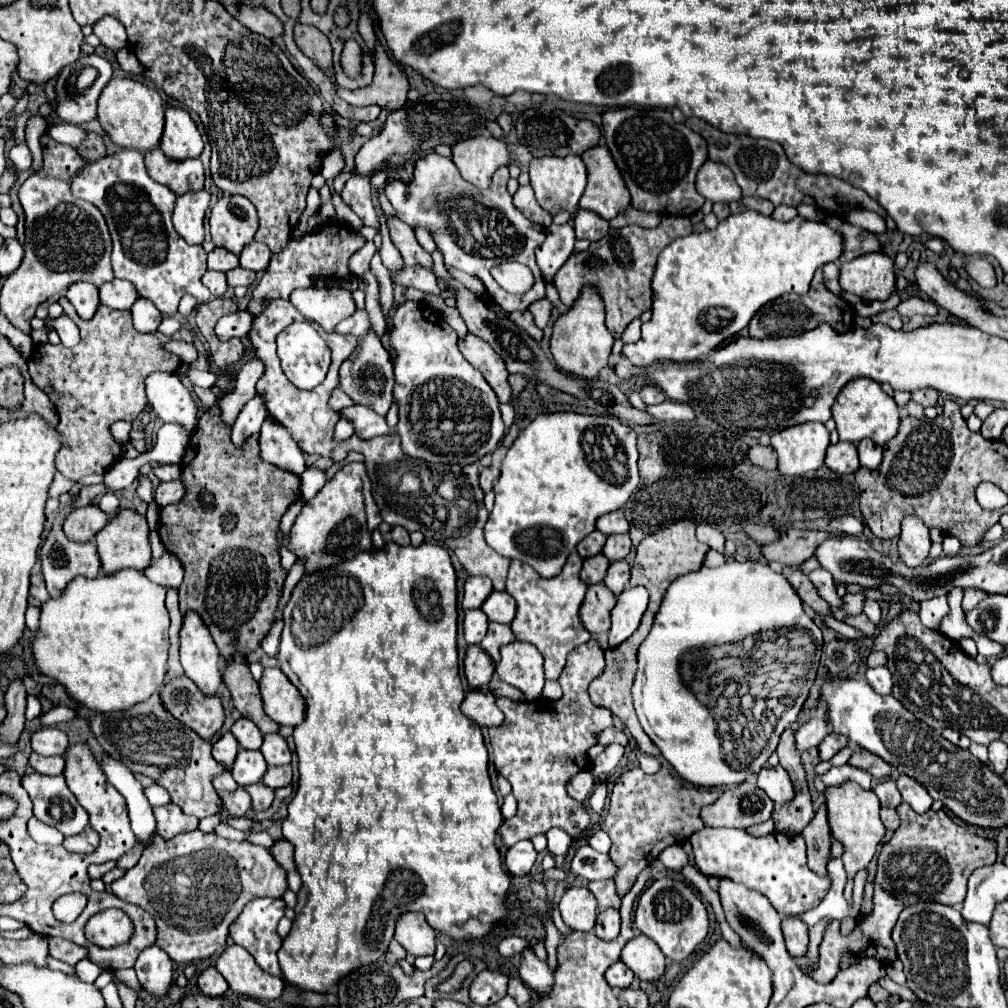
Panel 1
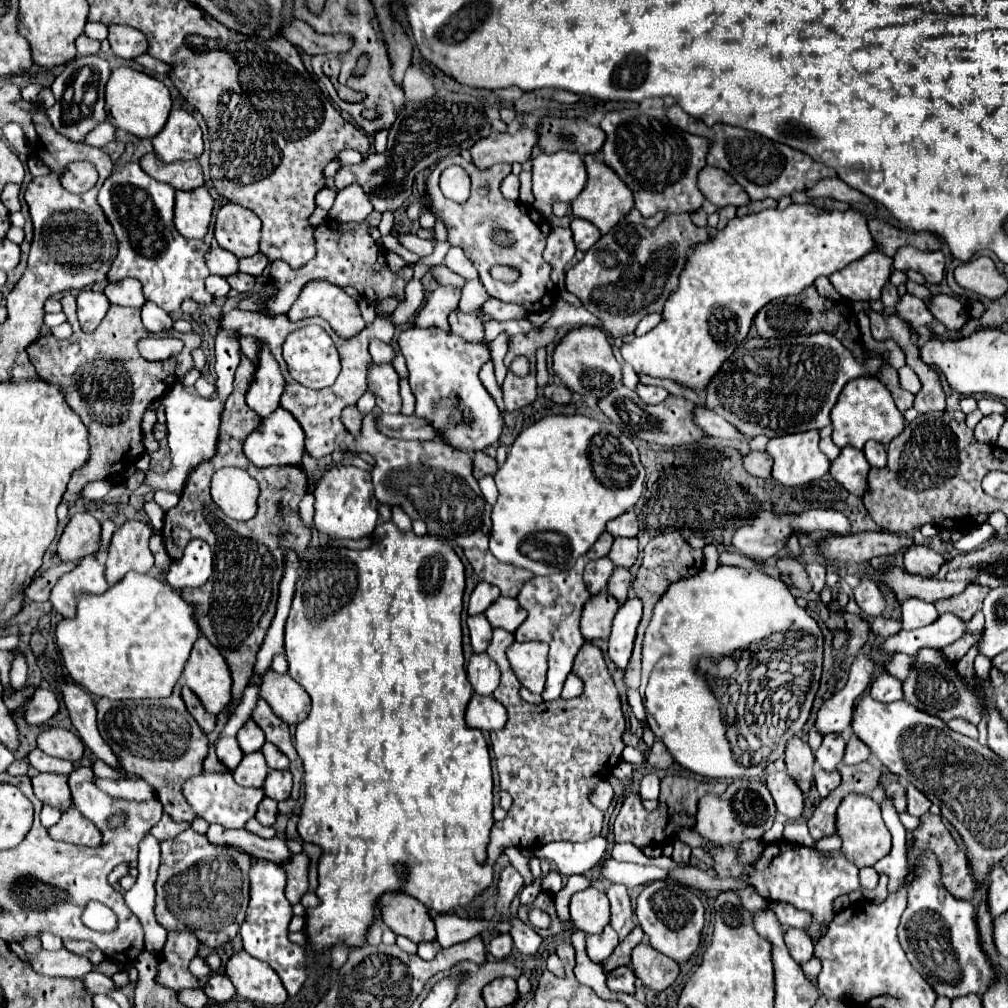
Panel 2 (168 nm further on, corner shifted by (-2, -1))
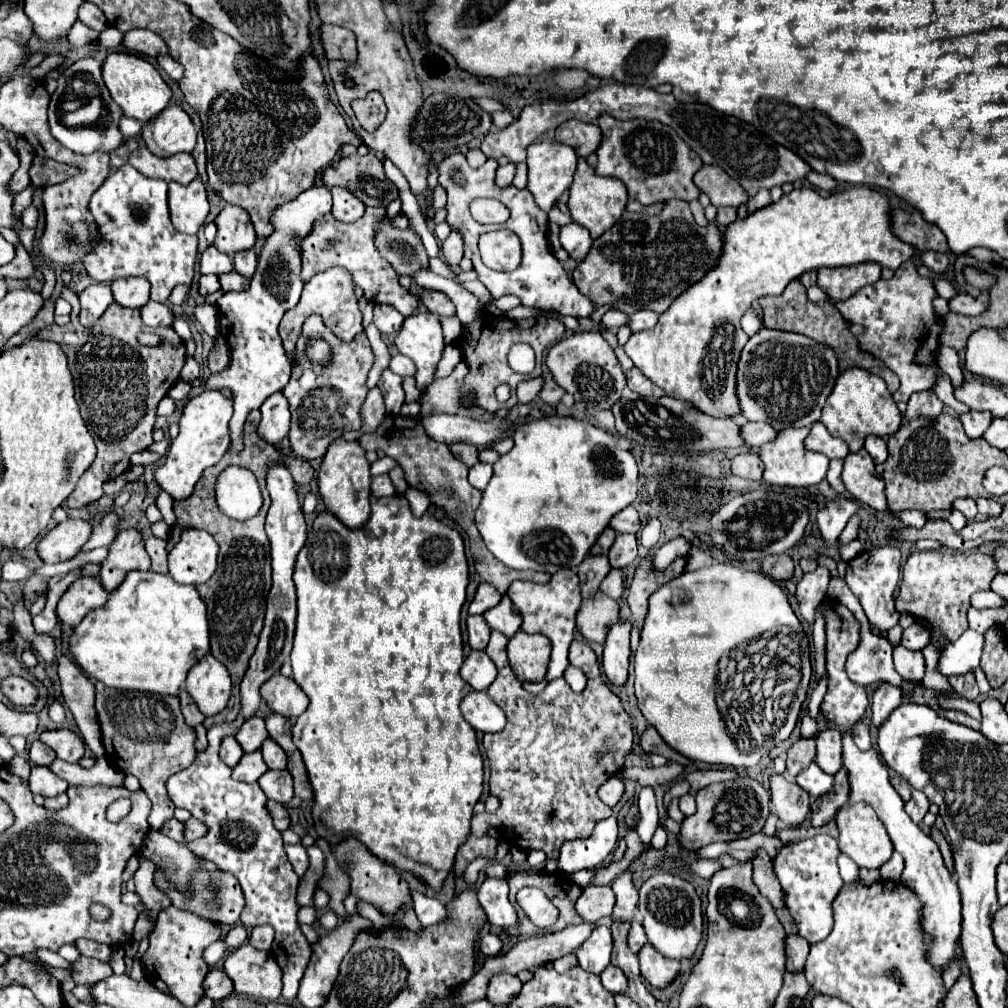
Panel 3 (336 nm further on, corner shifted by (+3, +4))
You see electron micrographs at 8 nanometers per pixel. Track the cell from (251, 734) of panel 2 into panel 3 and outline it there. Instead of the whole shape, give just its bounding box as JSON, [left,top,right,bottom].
[236,716,268,752]

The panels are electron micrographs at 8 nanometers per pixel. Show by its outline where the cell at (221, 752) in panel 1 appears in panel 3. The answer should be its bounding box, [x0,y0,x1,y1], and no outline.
[220,736,242,768]

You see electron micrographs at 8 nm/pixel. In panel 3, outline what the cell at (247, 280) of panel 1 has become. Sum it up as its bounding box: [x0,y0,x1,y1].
[220,272,250,292]

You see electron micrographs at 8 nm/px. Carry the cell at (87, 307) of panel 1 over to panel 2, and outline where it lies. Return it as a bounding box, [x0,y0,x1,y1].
[77,289,109,333]

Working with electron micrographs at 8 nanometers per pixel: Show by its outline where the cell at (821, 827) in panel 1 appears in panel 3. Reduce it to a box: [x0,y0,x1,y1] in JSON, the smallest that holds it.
[812,768,850,826]

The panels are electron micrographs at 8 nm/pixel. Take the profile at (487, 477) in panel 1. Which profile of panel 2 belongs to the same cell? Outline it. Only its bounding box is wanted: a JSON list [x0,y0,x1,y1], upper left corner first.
[473,453,497,479]

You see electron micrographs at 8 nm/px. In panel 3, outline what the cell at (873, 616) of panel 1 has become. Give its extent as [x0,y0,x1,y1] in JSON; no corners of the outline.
[846,544,900,632]

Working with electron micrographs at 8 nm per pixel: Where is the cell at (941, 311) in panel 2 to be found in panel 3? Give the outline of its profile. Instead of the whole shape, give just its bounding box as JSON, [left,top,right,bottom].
[950,294,990,316]

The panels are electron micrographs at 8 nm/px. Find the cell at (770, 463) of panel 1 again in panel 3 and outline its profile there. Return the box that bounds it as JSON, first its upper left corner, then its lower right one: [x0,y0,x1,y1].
[732,452,762,480]

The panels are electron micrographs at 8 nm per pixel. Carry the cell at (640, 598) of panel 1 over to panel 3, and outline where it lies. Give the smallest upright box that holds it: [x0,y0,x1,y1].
[602,620,630,686]

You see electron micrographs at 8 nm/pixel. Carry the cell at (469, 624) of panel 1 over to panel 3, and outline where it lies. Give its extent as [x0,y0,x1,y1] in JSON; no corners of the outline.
[468,616,490,650]

